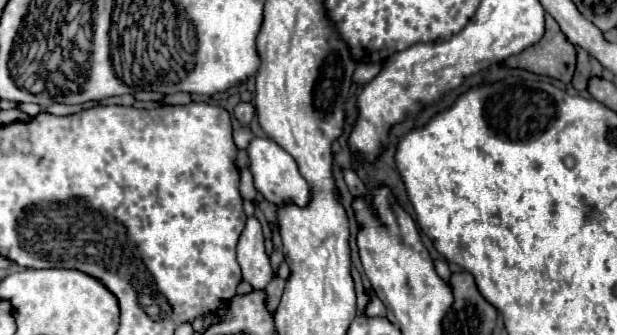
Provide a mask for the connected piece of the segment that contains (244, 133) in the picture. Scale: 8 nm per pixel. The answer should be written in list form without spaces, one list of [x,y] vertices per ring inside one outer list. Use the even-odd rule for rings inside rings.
[[[247,127],[239,128],[233,132],[234,143],[238,150],[245,149],[253,137],[253,133]]]

